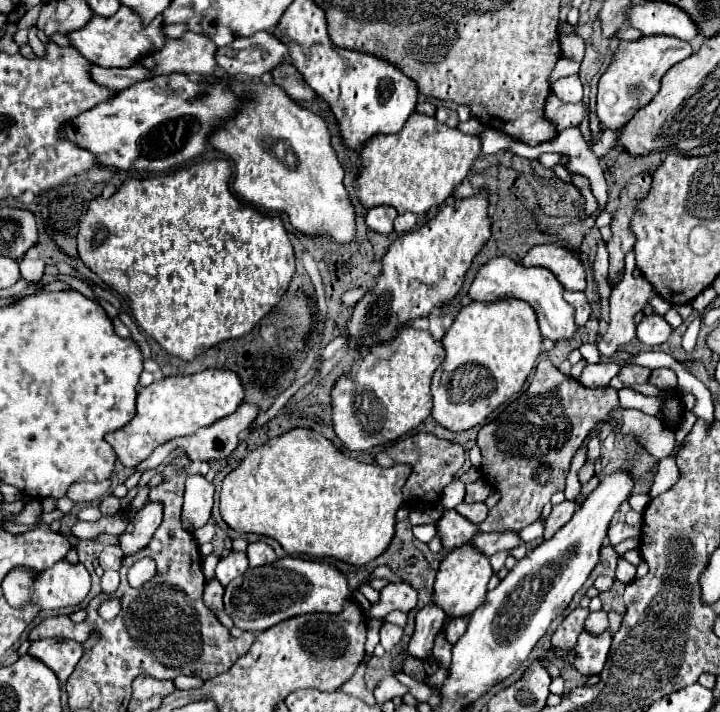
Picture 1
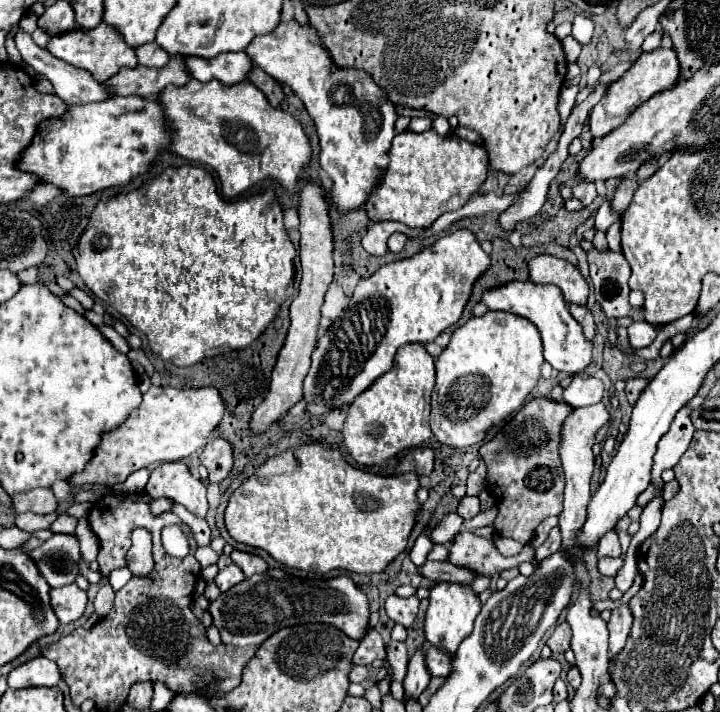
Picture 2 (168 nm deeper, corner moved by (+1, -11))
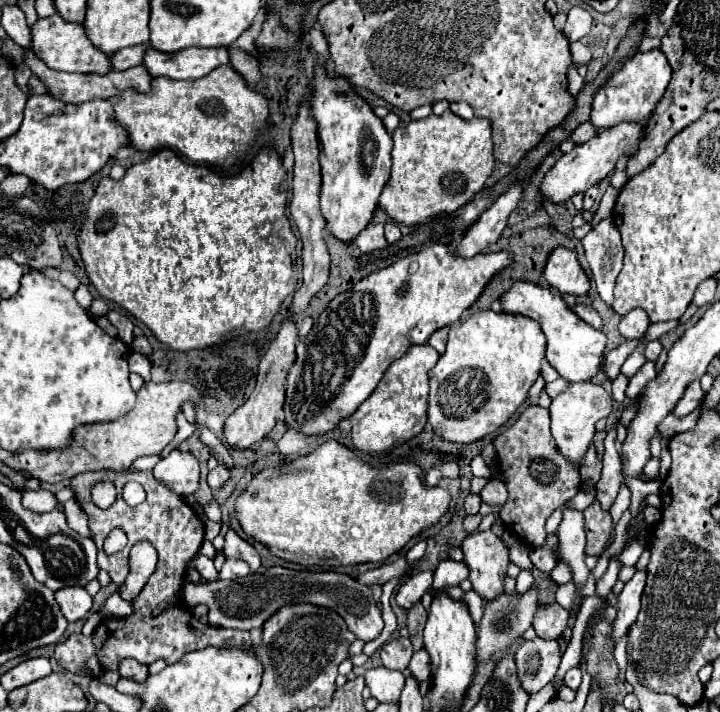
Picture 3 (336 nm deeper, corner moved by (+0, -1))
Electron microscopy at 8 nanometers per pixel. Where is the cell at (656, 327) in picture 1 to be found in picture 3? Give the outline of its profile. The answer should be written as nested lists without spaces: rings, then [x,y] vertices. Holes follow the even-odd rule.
[[[636,308],[636,310],[628,312],[626,316],[622,316],[622,322],[620,322],[618,330],[624,338],[642,338],[646,334],[648,326],[650,326],[648,314],[644,310]]]

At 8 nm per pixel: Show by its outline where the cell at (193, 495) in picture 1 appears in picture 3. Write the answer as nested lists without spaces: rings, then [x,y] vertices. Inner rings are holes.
[[[172,450],[154,466],[154,478],[182,498],[200,488],[200,464],[190,452]]]

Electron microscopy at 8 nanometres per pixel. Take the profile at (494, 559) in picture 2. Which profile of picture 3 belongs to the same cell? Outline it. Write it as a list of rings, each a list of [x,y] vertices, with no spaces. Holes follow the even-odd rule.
[[[472,532],[462,542],[464,562],[470,568],[470,582],[474,590],[484,598],[492,600],[504,590],[504,576],[508,566],[510,550],[492,532]]]

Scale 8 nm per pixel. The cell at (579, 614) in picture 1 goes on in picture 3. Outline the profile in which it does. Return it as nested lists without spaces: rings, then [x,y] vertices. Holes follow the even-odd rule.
[[[556,602],[546,608],[542,606],[534,618],[534,630],[544,640],[558,640],[564,628],[568,626],[568,618],[570,618],[568,610]]]

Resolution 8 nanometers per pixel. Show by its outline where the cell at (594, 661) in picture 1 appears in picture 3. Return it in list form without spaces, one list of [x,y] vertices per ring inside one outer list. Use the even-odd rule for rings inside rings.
[[[570,668],[570,670],[566,672],[566,676],[564,676],[564,684],[566,684],[568,688],[572,688],[572,690],[578,690],[580,682],[582,682],[582,670],[580,670],[580,668]]]

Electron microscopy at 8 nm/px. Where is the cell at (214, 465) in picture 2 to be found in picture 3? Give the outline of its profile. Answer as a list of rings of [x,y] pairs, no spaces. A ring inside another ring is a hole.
[[[220,464],[218,468],[214,468],[214,470],[208,472],[208,484],[210,484],[212,490],[220,488],[228,478],[230,478],[230,470],[228,470],[226,464]]]

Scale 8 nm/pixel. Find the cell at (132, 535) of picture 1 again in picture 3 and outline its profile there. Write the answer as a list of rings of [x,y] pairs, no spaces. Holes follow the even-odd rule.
[[[136,542],[130,550],[130,574],[126,576],[124,584],[120,586],[120,596],[124,600],[136,598],[152,572],[156,570],[156,550],[150,542]]]

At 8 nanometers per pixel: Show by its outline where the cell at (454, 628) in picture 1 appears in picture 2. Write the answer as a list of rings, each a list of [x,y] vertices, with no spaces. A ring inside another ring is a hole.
[[[425,644],[423,648],[425,652],[425,664],[427,664],[427,670],[431,672],[431,676],[443,676],[447,678],[449,672],[451,672],[451,662],[449,662],[449,656],[445,652],[439,652],[437,648]]]

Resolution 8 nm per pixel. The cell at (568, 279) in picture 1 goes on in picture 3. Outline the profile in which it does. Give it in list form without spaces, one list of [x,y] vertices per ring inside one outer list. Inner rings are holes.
[[[568,248],[552,250],[544,266],[544,278],[560,294],[584,296],[590,290],[590,280],[578,264],[576,252]]]

